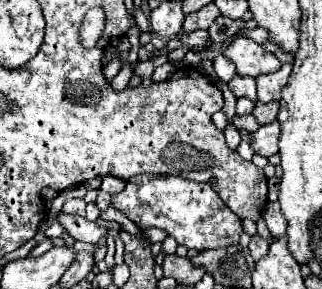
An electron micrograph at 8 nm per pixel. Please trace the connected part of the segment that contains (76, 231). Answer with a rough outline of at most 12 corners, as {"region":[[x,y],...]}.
{"region":[[59,214],[61,226],[81,242],[99,242],[107,228],[77,214]]}

